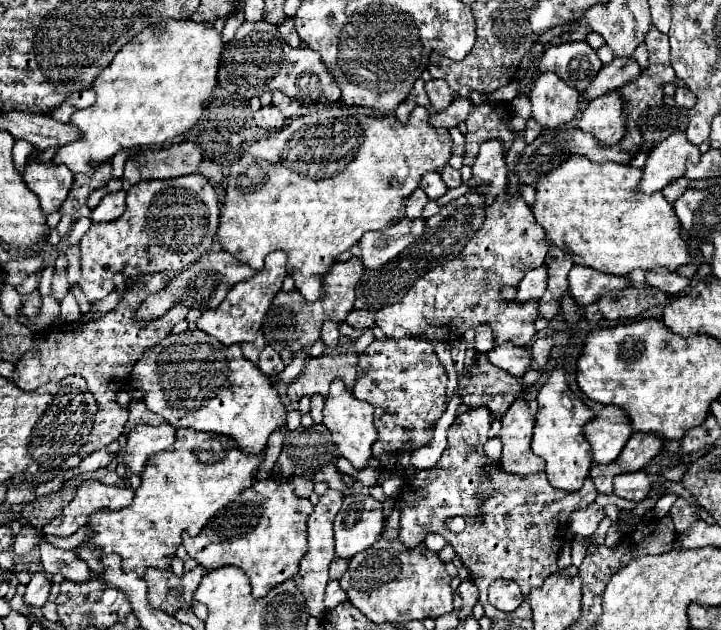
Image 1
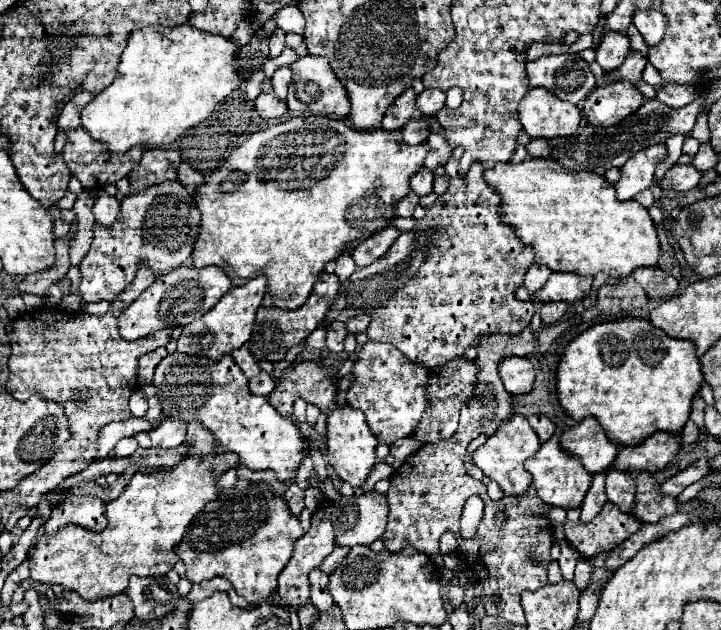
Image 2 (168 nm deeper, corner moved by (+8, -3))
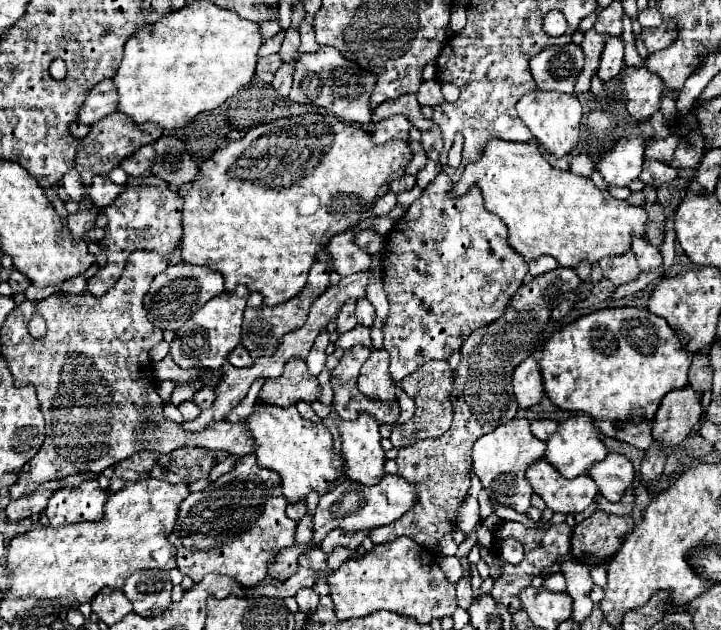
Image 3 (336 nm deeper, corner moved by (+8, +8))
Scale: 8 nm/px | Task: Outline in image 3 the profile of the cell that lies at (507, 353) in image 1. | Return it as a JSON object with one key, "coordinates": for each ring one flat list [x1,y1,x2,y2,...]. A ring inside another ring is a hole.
{"coordinates":[[528,357,524,359,512,373,512,385,514,395,520,403,520,407,532,407,540,401,544,387,542,387,542,375,538,369,538,363]]}

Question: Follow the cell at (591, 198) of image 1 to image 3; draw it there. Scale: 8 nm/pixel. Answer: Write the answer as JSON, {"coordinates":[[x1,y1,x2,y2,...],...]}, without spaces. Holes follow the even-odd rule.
{"coordinates":[[490,139,486,143,484,155,472,165,466,165,452,193,464,195,472,185,478,185,482,189,486,209,506,223,508,243,526,261,534,261,542,255,552,255,562,267,576,267,580,261,598,263,602,257,616,257,628,253,630,239,646,235,648,215,644,207,634,207,628,201,614,199,608,189,598,189,590,177,574,175,572,171,552,167,542,157,536,143,512,143,502,139]]}

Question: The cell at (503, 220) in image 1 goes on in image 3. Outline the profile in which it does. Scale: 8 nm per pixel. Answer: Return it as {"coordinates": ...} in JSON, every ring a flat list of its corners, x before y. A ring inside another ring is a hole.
{"coordinates":[[442,171,422,191,410,209,396,221,388,233,388,265,384,265,384,291,390,303,390,313,382,325,384,347,390,353,390,375,400,381,430,359,450,359,462,347,466,337,496,321,508,309,508,301,522,285,528,273,528,263,520,259,516,249,508,247,508,227,500,217,488,213,480,189,472,185,466,195,452,195,454,181]]}

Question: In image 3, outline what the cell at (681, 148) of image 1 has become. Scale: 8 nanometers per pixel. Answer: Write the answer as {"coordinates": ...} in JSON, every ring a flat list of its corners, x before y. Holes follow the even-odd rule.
{"coordinates":[[624,137,616,147,596,163,596,169,610,187,626,187,630,181,638,179,644,163,644,137]]}

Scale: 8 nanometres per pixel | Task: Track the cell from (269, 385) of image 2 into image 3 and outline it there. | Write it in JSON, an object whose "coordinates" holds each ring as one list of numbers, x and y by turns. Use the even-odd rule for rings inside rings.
{"coordinates":[[264,377,260,379,260,381,254,381,252,383,252,387,250,387,250,391,248,391,248,395,230,411,230,415,226,417,228,421,232,421,232,423,238,423,238,421,244,421,248,415,250,415,250,411,252,411,252,405,256,403,256,397,258,397,258,393,260,393,260,389,262,389,262,385,264,385]]}

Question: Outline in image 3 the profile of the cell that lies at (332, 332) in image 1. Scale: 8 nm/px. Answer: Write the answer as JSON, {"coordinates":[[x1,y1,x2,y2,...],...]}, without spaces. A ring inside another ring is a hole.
{"coordinates":[[348,301,348,303,340,309,340,313,338,313,338,317,336,317,336,331,338,331,338,333,346,333,346,331,354,329,354,325,356,325,354,303]]}

